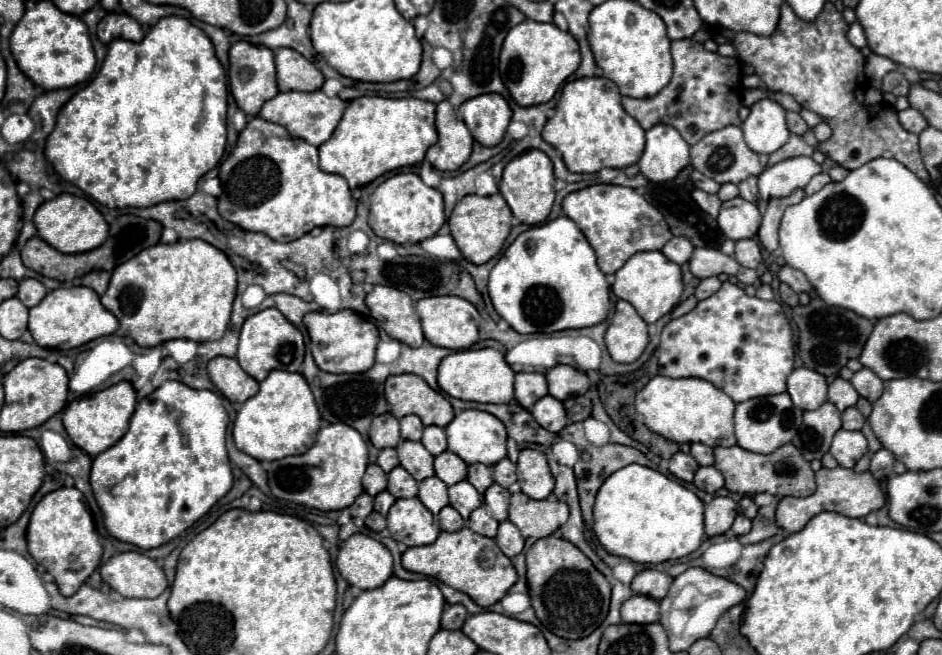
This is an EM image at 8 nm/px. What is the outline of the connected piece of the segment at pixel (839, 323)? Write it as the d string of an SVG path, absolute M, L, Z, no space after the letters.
M811 298L809 306L793 308L793 320L799 328L799 358L803 364L823 376L835 376L847 364L849 358L859 358L873 322L843 308L825 304L821 298Z

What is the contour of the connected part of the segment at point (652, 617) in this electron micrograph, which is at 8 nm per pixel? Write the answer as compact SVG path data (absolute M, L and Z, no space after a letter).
M631 596L621 606L621 618L625 624L651 624L659 620L659 602L649 596Z

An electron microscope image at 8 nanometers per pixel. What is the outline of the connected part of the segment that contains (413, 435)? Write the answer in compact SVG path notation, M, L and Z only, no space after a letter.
M405 416L399 420L401 424L401 438L403 440L421 440L423 436L423 422L419 420L419 416Z

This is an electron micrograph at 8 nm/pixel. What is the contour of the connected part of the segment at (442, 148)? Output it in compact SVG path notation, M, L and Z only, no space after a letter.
M443 100L437 104L437 132L439 140L427 150L425 160L431 162L437 170L457 170L469 156L473 146L473 136L467 130L465 122L455 114L453 106Z

